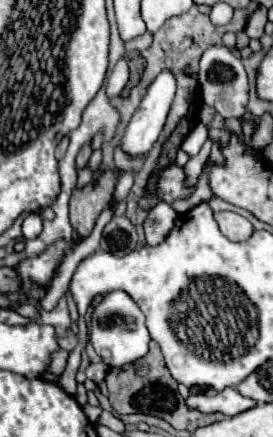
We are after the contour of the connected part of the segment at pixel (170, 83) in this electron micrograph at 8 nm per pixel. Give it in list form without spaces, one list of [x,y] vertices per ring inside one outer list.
[[[171,69],[161,71],[155,81],[149,85],[139,109],[129,121],[125,135],[121,139],[123,151],[129,155],[143,155],[151,151],[159,133],[163,131],[169,107],[173,103],[177,81]]]

